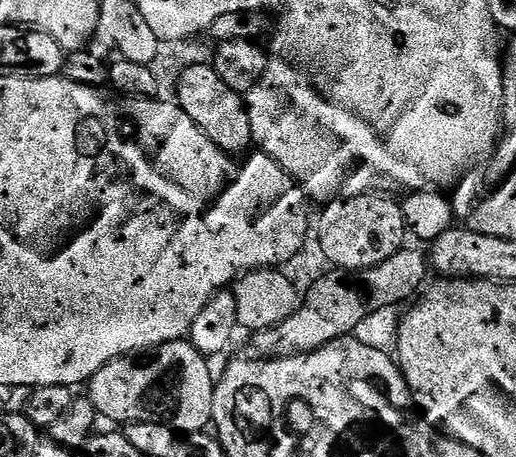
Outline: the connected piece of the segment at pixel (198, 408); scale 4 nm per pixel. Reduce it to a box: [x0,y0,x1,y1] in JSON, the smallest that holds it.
[89,340,216,434]

